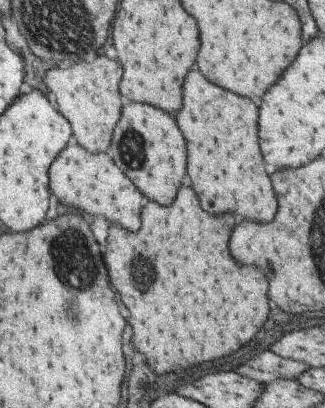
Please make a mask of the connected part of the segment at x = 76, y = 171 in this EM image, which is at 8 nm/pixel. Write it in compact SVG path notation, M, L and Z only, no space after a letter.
M79 144L63 149L49 169L49 185L63 205L71 205L91 215L103 215L107 221L121 225L127 231L137 231L137 227L141 227L143 195L105 153L91 155Z

